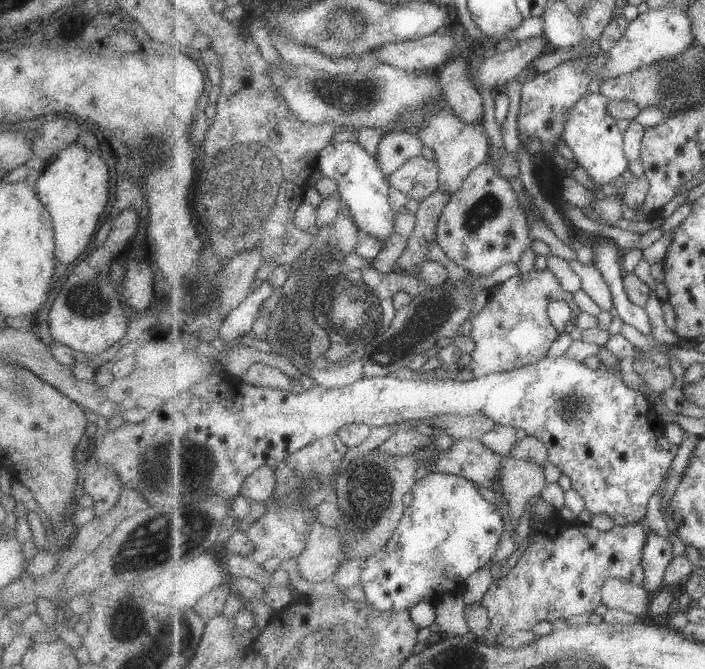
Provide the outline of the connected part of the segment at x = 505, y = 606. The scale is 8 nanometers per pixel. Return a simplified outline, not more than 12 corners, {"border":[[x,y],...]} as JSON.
{"border":[[561,522],[532,541],[483,598],[489,640],[593,612],[608,578],[644,587],[641,523]]}

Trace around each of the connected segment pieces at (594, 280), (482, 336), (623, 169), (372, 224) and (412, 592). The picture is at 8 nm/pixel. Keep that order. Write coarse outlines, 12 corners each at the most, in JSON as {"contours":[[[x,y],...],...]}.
{"contours":[[[567,261],[581,278],[581,288],[602,309],[614,298],[594,265]],[[551,270],[496,285],[470,319],[471,361],[456,379],[545,359],[563,334],[548,315],[581,308]],[[605,94],[568,112],[562,137],[608,190],[627,176],[624,132]],[[328,144],[318,174],[338,182],[364,236],[395,230],[388,177],[367,146]],[[429,472],[361,563],[378,611],[462,592],[504,521],[479,486]]]}

